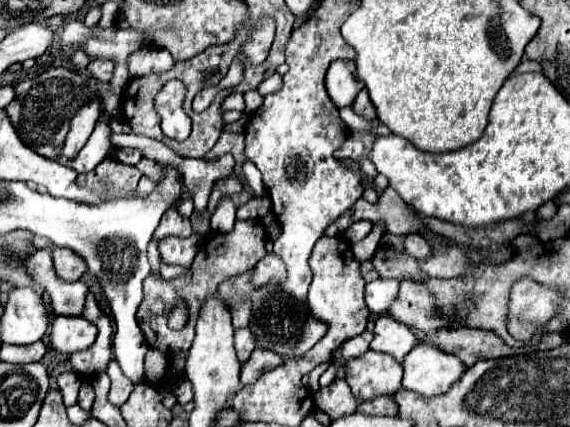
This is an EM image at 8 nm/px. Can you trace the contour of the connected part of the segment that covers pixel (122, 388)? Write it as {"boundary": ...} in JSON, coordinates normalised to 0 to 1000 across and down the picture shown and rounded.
{"boundary":[[[196,843],[189,852],[189,881],[196,890],[196,904],[193,904],[193,941],[200,951],[214,951],[225,937],[228,918],[235,913],[235,899],[214,876],[214,867],[211,867],[211,857],[207,857],[204,843]]]}

